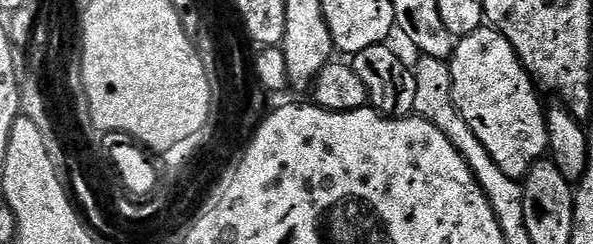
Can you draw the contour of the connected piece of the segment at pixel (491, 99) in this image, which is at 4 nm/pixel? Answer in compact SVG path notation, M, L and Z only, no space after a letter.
M481 27L478 31L457 40L456 49L450 58L450 66L452 99L462 119L481 140L482 146L490 153L490 158L505 175L522 179L528 173L528 168L549 152L548 118L545 106L540 106L541 94L532 77L525 71L514 47L510 47L508 40L497 29Z

